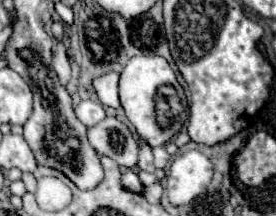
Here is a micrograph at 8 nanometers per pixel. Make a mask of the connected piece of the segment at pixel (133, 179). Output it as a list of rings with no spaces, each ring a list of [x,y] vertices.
[[[123,169],[121,183],[123,183],[125,189],[131,189],[135,193],[141,193],[143,191],[143,185],[141,185],[141,181],[139,181],[139,177],[137,177],[137,173],[133,169]]]

